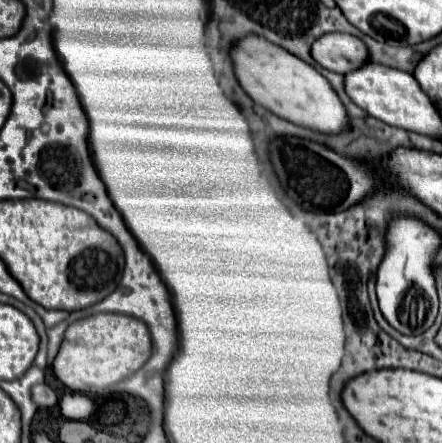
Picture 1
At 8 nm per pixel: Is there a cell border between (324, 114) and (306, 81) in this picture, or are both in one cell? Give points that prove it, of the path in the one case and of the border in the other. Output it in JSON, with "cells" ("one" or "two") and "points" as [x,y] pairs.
{"cells":"one","points":[[317,98]]}

